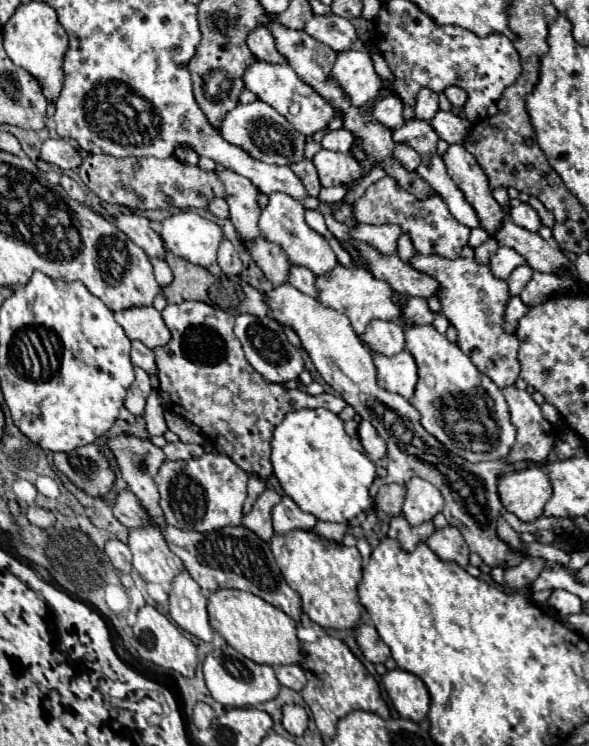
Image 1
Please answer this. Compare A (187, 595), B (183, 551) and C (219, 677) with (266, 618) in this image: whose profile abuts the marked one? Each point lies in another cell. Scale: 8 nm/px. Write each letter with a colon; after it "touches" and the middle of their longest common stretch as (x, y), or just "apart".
A: touches (208, 613)
B: touches (260, 598)
C: touches (249, 658)

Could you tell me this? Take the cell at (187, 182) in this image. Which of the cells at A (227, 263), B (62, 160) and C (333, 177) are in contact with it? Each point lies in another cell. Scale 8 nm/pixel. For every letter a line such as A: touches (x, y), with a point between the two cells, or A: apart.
A: apart
B: touches (81, 161)
C: apart

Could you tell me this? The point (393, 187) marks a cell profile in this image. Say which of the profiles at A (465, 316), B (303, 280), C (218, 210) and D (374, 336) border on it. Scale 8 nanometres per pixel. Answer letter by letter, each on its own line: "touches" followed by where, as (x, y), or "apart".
A: touches (438, 255)
B: apart
C: apart
D: apart

